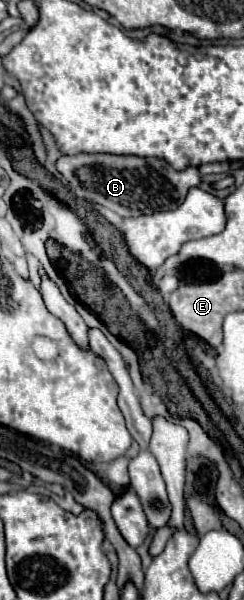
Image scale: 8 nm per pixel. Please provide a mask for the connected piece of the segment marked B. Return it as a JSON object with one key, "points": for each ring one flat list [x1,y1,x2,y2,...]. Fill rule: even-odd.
{"points":[[76,154,76,156,60,156,56,160,56,170,60,174,62,184,66,184,78,198,100,204,122,218,154,214,162,210,174,210,186,198,188,190,202,184,198,168,186,168,184,172,176,172,170,164,158,158,138,158,138,156,114,156,114,154]]}

